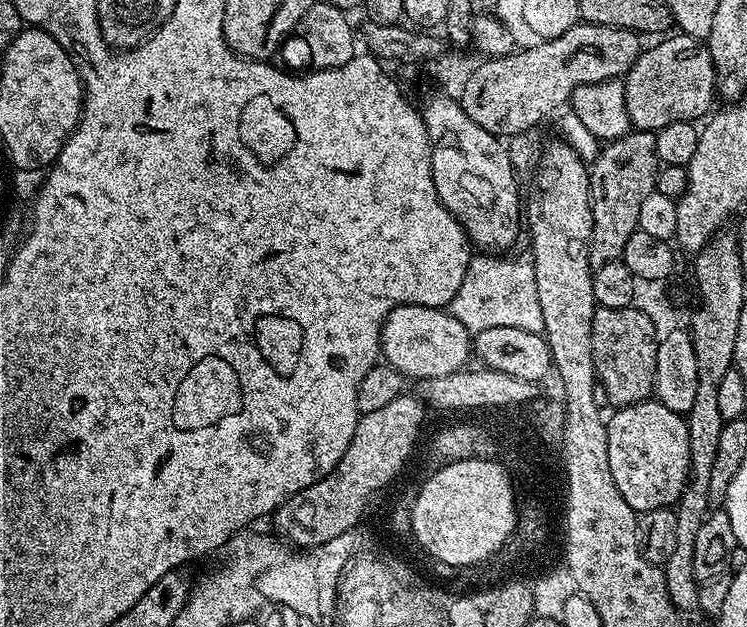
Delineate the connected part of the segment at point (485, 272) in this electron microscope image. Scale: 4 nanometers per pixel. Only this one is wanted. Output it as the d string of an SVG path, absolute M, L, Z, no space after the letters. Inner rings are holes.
M476 254L468 263L468 273L466 278L462 278L462 286L458 286L458 294L454 294L450 311L473 334L491 330L494 326L530 326L533 332L543 333L542 306L536 304L535 290L531 255L508 256L499 260L496 254ZM516 292L524 293L519 296Z

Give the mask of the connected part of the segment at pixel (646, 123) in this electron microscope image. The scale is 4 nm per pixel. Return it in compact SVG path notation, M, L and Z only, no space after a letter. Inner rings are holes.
M672 34L660 41L653 48L645 47L623 77L628 122L636 130L659 130L680 121L696 122L699 116L709 115L708 107L718 96L714 62L705 41L683 34Z

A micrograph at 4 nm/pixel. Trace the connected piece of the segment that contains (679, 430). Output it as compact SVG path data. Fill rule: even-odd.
M649 398L641 404L631 404L625 408L617 408L607 417L608 453L610 454L610 474L614 474L614 486L618 486L622 498L630 502L637 514L672 508L680 499L684 483L688 480L690 466L690 438L688 422L683 415L667 409L655 398Z

